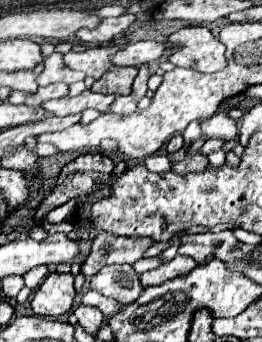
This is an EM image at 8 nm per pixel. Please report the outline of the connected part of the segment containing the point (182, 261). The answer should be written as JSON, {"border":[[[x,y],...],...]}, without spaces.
{"border":[[[176,255],[172,261],[152,269],[152,271],[146,271],[140,275],[140,283],[142,287],[150,287],[150,285],[158,285],[162,281],[168,281],[168,279],[174,279],[182,273],[188,273],[194,269],[194,259],[188,257],[188,255]]]}

